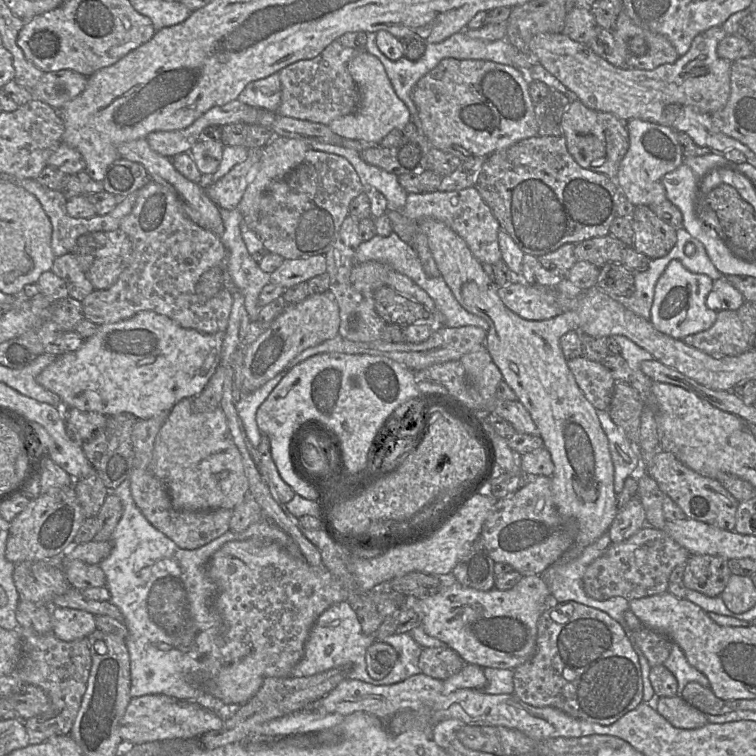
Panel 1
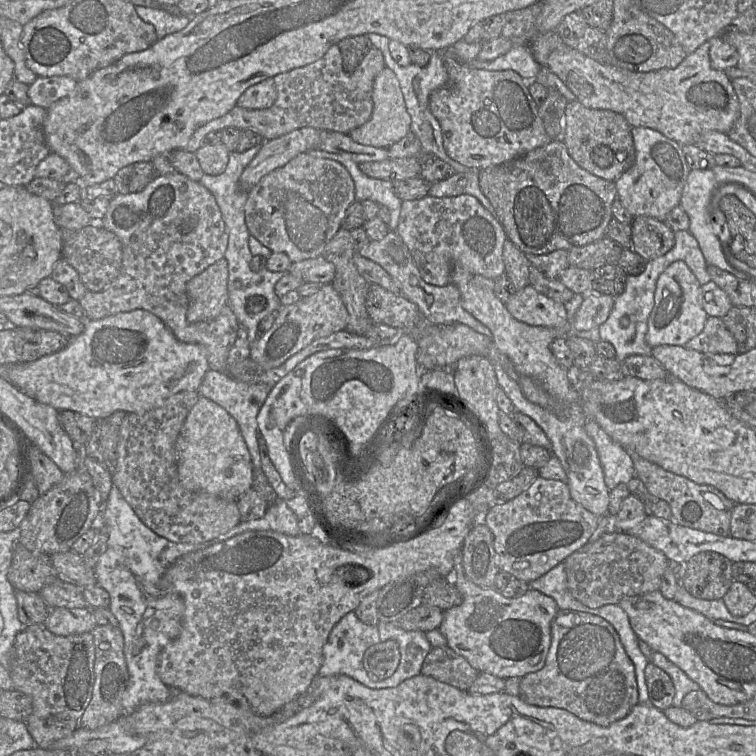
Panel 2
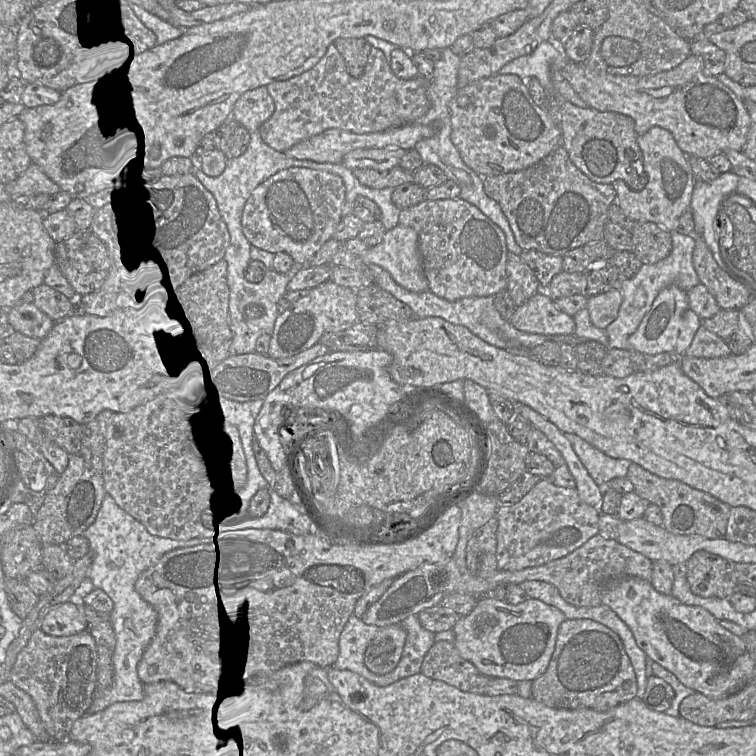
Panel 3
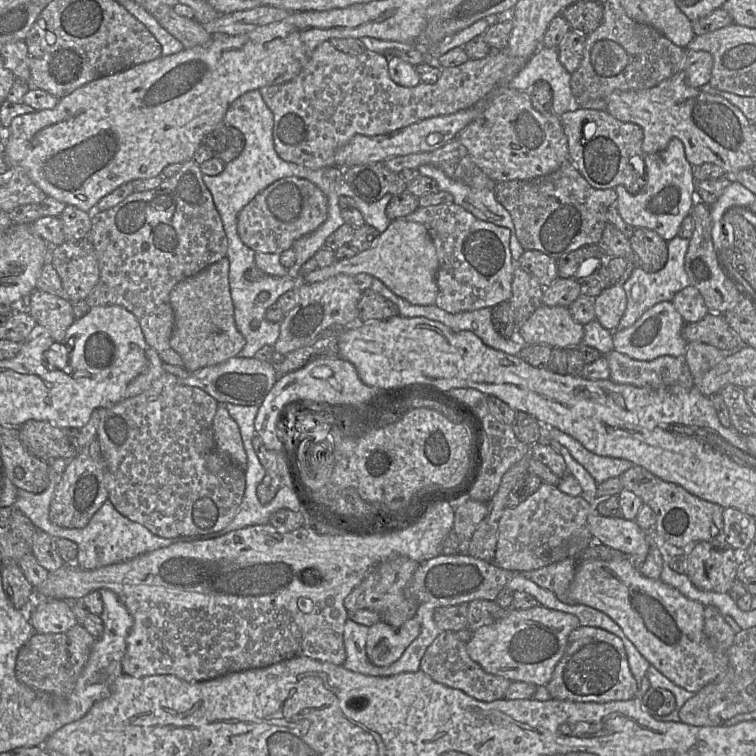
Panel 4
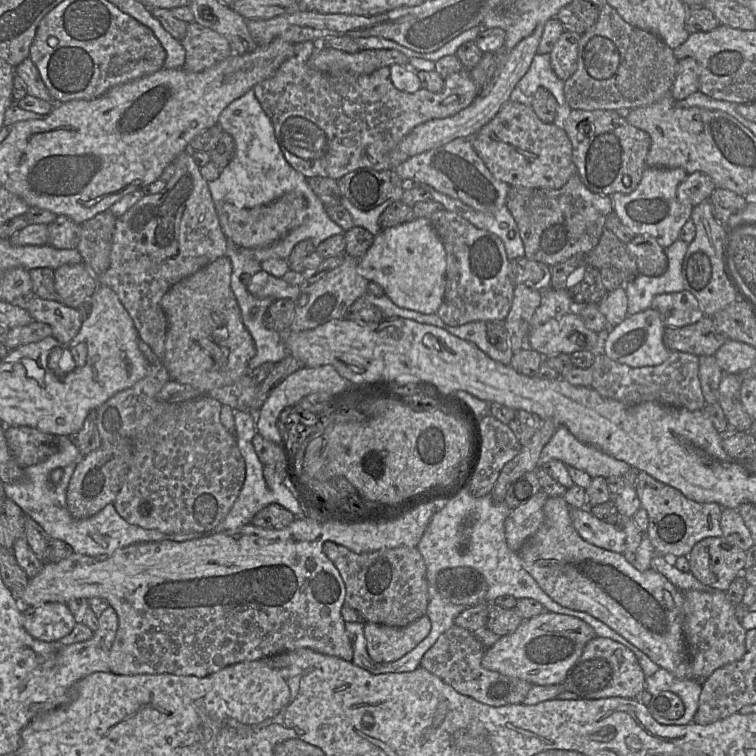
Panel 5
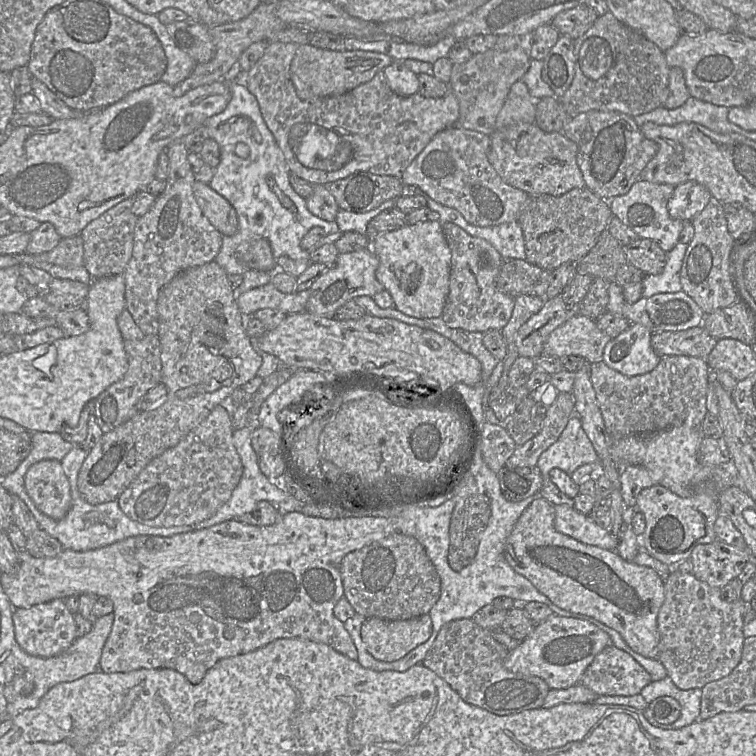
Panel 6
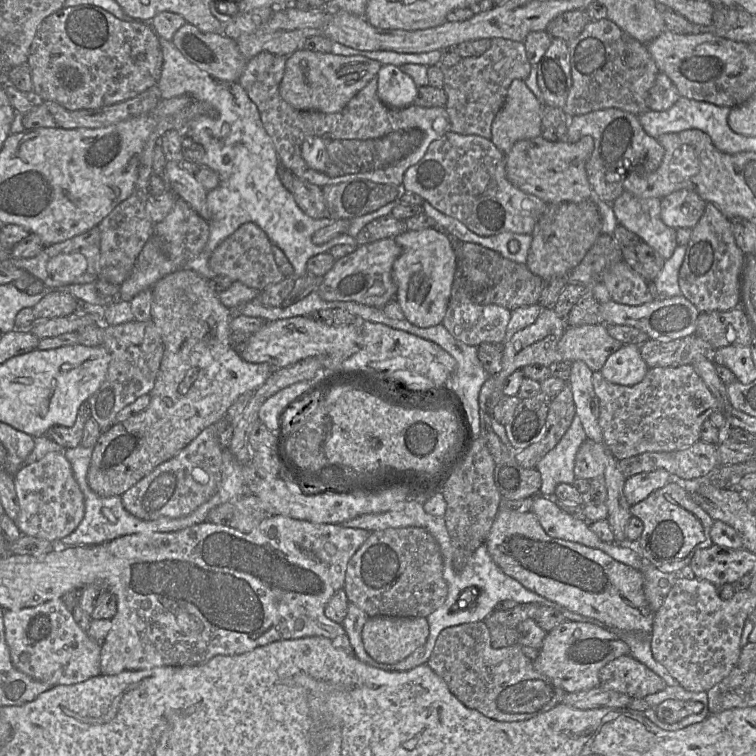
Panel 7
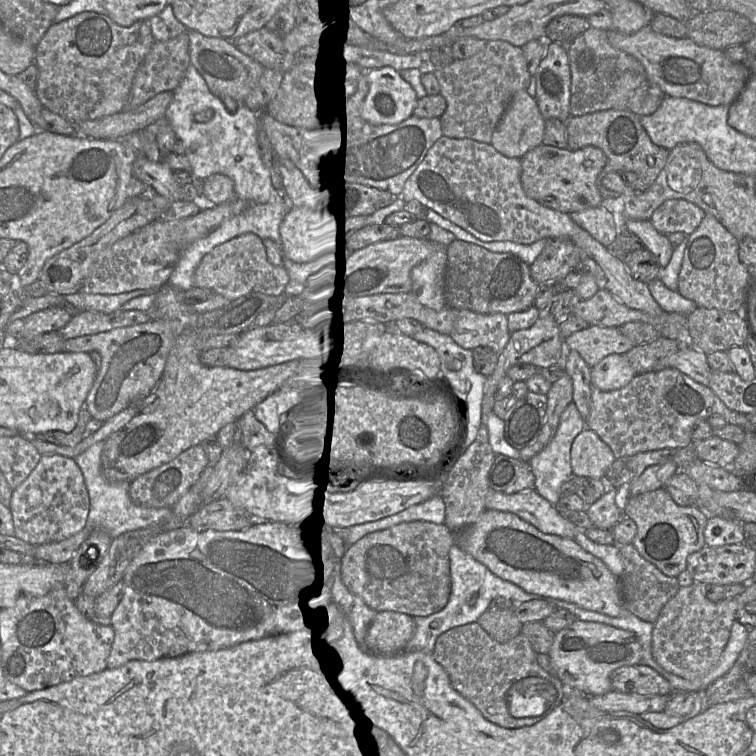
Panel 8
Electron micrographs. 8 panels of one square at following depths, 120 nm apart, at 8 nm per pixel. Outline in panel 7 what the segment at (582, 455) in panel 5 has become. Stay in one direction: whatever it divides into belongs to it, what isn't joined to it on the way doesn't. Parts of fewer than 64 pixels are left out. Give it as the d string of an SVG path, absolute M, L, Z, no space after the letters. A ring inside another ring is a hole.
M575 415L559 443L536 466L542 480L540 495L550 497L555 495L556 487L560 483L573 484L576 479L574 475L576 454L586 439L588 437L582 422L579 416Z

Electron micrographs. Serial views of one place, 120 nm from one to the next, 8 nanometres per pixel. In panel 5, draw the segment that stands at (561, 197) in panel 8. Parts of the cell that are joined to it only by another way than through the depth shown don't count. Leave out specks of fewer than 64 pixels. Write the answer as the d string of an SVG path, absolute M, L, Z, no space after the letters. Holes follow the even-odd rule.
M506 102L475 134L473 146L492 175L510 186L560 189L576 174L572 145L560 123L542 122L527 102Z

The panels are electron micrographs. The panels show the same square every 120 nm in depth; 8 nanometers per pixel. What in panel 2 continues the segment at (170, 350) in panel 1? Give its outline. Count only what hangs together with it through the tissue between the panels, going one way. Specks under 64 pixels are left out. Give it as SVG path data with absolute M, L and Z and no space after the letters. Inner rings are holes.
M136 309L130 312L122 312L99 320L85 320L85 327L81 334L68 337L67 345L50 355L43 356L35 361L27 363L2 364L8 365L8 382L18 388L27 396L33 398L39 403L49 405L56 410L70 410L80 414L100 420L110 416L116 411L127 413L142 414L152 408L161 405L168 397L182 391L198 391L205 373L209 370L209 365L205 350L192 343L183 343L176 339L171 330L156 315L147 310Z

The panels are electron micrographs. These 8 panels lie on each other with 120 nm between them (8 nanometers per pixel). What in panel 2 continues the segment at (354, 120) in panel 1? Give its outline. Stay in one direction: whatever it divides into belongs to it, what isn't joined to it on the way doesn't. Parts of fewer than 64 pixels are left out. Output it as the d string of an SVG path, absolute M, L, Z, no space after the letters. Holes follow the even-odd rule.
M387 66L375 78L372 91L373 112L362 126L349 132L357 143L377 148L388 148L410 132L411 117L407 112L403 93L395 73Z

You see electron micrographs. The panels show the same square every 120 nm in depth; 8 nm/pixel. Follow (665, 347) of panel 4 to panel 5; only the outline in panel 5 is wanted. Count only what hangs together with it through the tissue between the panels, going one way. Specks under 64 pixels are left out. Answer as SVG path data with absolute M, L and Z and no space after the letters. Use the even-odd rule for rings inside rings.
M653 308L627 316L623 322L611 328L607 335L602 336L603 353L610 359L633 368L660 365L671 354L663 342L665 328L660 313Z

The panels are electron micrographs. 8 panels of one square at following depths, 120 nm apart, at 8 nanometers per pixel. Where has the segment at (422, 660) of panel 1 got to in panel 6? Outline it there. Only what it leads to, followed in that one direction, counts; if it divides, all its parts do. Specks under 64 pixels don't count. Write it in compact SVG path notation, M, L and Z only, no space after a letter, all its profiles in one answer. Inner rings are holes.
M470 618L446 623L421 663L444 679L465 702L493 714L504 716L542 707L550 687L539 677L509 671L504 662L510 651L494 639L492 632Z

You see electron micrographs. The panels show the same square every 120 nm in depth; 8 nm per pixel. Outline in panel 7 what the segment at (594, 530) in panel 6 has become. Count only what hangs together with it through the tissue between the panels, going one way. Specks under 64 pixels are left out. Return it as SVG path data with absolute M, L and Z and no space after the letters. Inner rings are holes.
M536 495L529 507L537 516L544 531L553 538L599 548L600 538L590 529L589 522L579 520L560 509L549 497Z

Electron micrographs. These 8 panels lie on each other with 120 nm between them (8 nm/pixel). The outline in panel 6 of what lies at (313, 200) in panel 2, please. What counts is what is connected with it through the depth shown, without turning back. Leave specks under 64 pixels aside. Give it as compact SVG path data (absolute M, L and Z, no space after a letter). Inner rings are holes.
M199 180L193 184L193 193L202 213L223 236L236 234L237 213L223 196Z

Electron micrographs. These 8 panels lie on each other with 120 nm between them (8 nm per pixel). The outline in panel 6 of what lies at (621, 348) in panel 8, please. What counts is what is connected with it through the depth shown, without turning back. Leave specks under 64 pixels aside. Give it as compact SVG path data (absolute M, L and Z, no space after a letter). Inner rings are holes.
M572 313L549 335L543 355L558 358L581 356L592 364L603 360L604 348L610 340L594 320Z

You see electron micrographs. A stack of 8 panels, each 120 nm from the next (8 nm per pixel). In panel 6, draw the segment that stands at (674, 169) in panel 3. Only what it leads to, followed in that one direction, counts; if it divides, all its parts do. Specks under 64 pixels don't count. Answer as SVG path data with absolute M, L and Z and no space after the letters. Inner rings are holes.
M639 179L625 195L610 200L613 216L633 230L640 238L651 239L665 251L671 251L680 242L680 233L684 222L674 219L668 212L668 201L675 186L669 184L656 184Z

